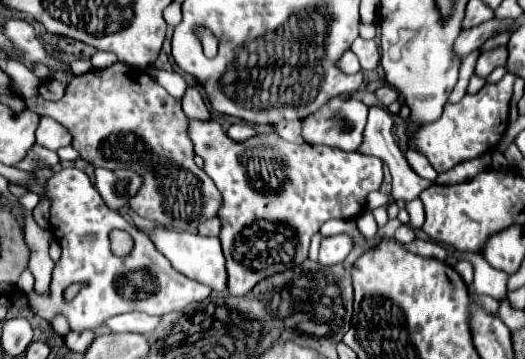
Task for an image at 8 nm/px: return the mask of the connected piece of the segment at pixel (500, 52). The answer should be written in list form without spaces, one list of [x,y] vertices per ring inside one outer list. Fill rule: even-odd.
[[[500,46],[500,48],[494,48],[494,50],[486,50],[486,52],[480,52],[478,56],[478,62],[476,62],[476,74],[486,78],[494,68],[498,66],[506,66],[506,60],[508,60],[508,48],[506,46]]]

